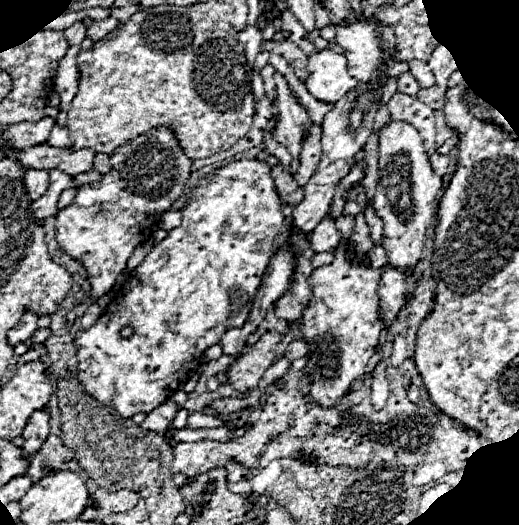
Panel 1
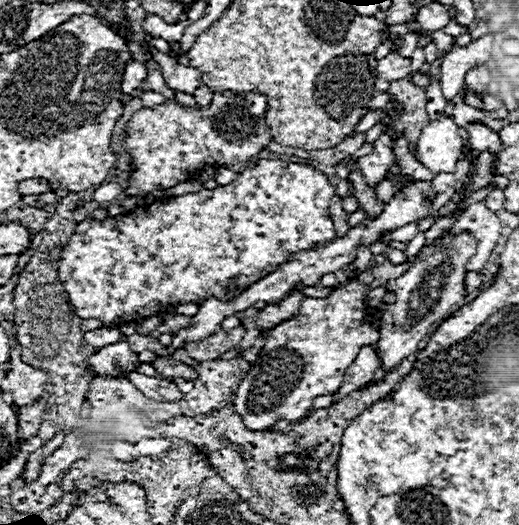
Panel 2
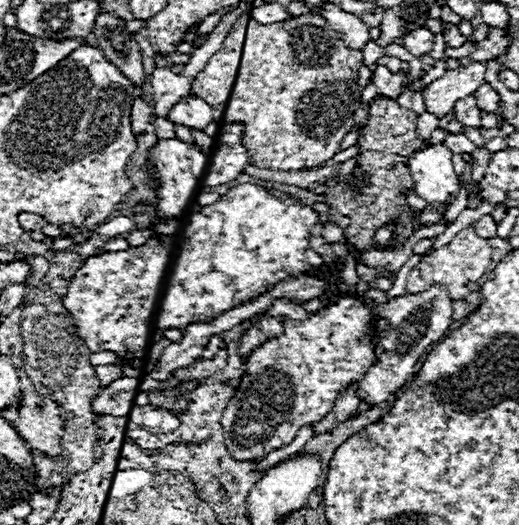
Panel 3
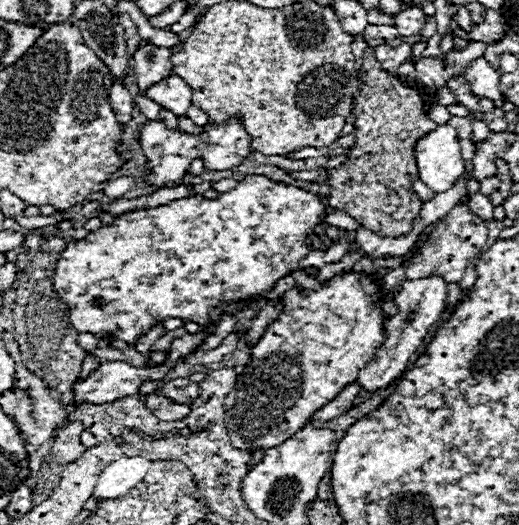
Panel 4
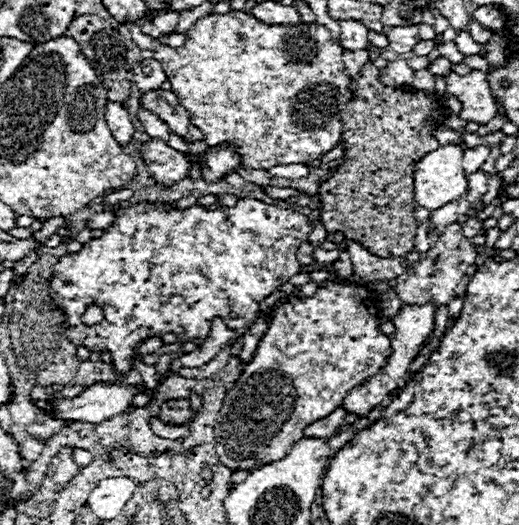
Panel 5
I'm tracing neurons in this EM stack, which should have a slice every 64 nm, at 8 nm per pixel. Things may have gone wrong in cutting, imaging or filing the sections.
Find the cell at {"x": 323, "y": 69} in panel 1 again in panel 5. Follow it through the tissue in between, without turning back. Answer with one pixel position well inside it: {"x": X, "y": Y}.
{"x": 439, "y": 178}

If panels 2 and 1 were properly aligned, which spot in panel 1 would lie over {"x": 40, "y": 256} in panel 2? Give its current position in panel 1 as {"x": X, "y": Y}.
{"x": 62, "y": 388}

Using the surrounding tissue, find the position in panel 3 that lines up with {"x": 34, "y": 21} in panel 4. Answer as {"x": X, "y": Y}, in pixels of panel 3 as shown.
{"x": 58, "y": 38}

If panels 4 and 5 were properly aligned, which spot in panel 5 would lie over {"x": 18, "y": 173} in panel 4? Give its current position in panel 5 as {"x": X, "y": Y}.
{"x": 13, "y": 185}

